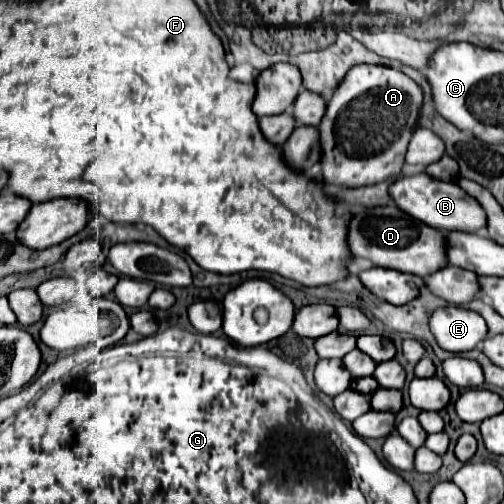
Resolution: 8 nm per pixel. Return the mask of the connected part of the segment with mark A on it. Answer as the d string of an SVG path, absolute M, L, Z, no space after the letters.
M354 65L326 107L320 129L322 181L362 187L398 177L410 137L418 125L424 93L408 75L386 65Z

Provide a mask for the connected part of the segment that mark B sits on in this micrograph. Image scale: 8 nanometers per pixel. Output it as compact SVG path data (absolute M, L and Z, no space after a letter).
M426 173L400 175L390 187L390 195L402 211L414 215L414 219L440 229L440 231L464 231L464 233L484 233L486 231L486 211L482 205L468 195L458 183L444 183Z

